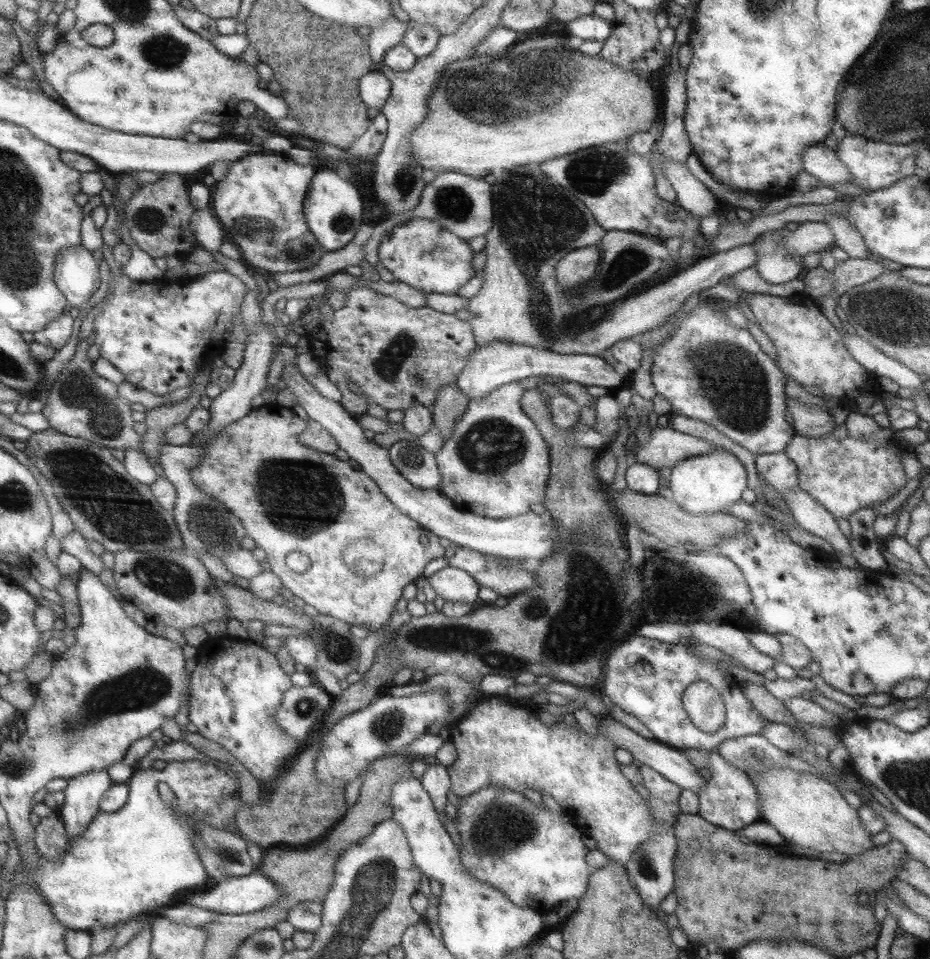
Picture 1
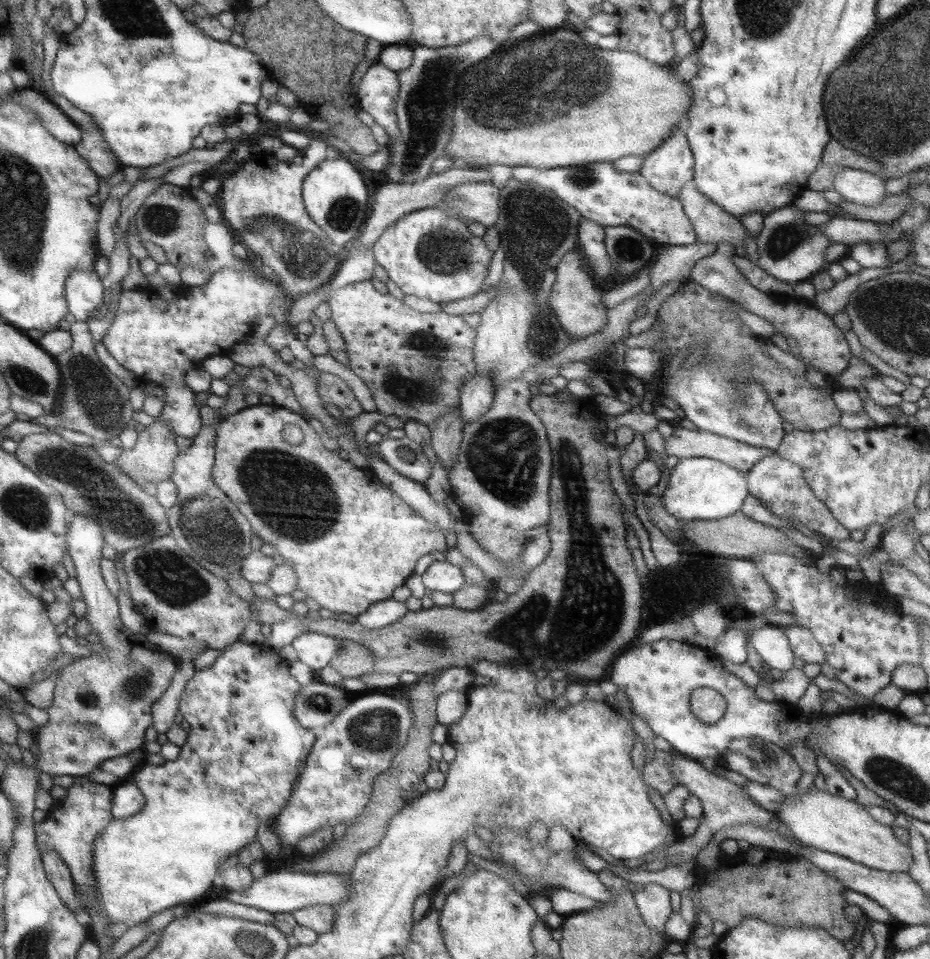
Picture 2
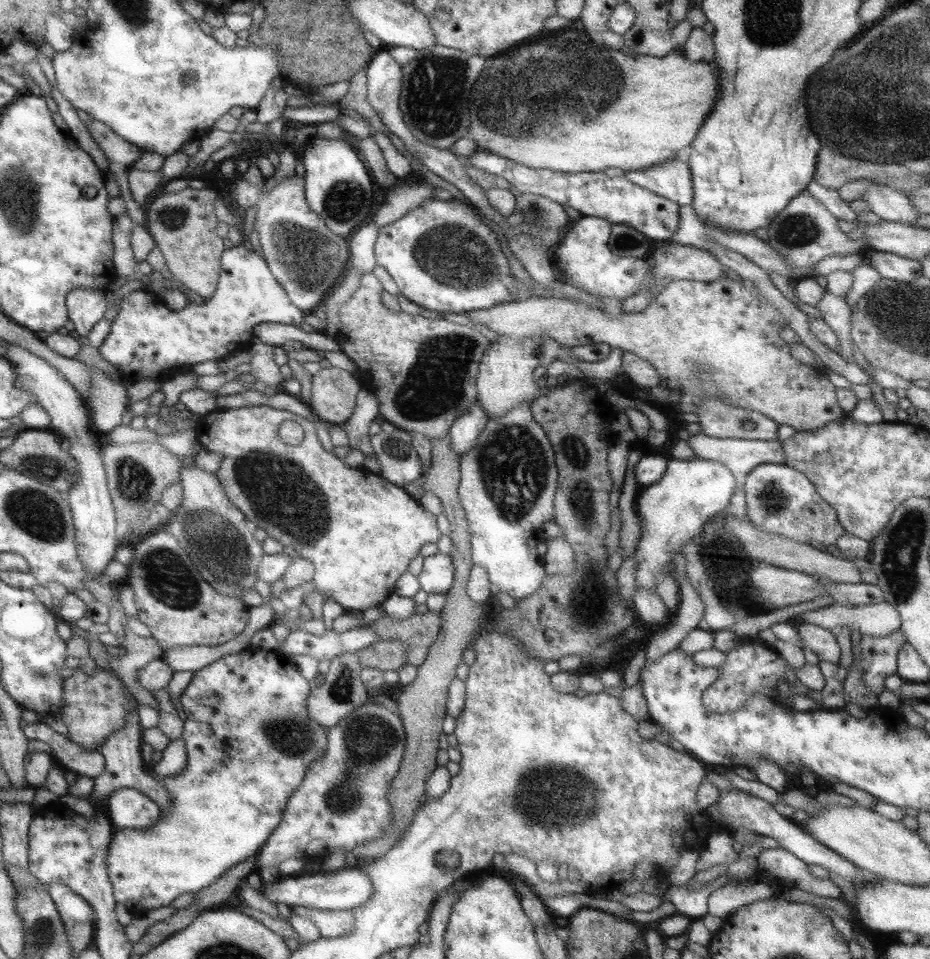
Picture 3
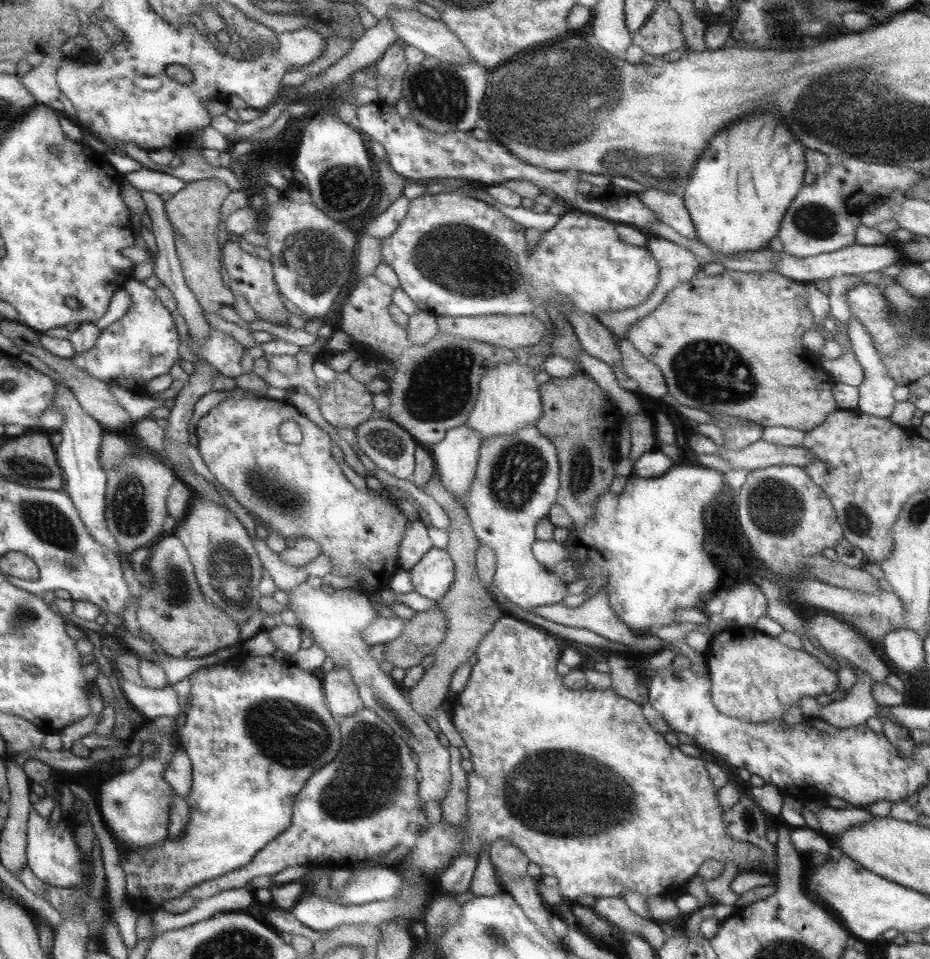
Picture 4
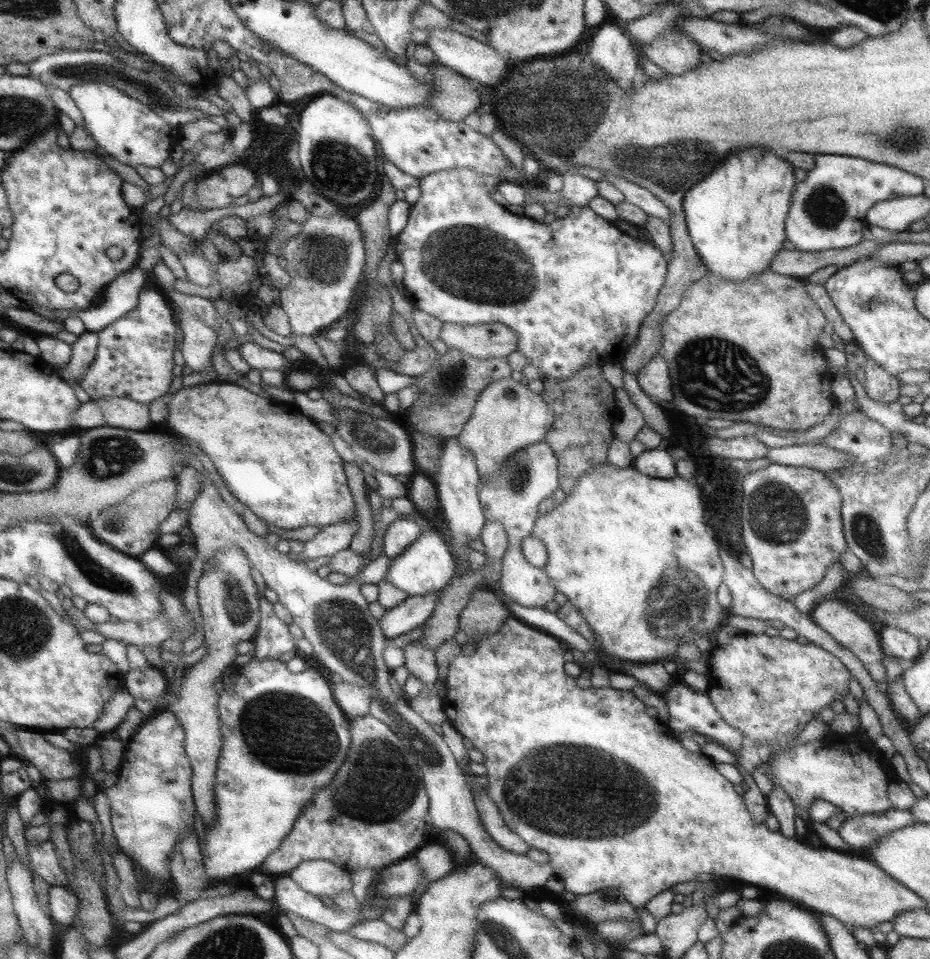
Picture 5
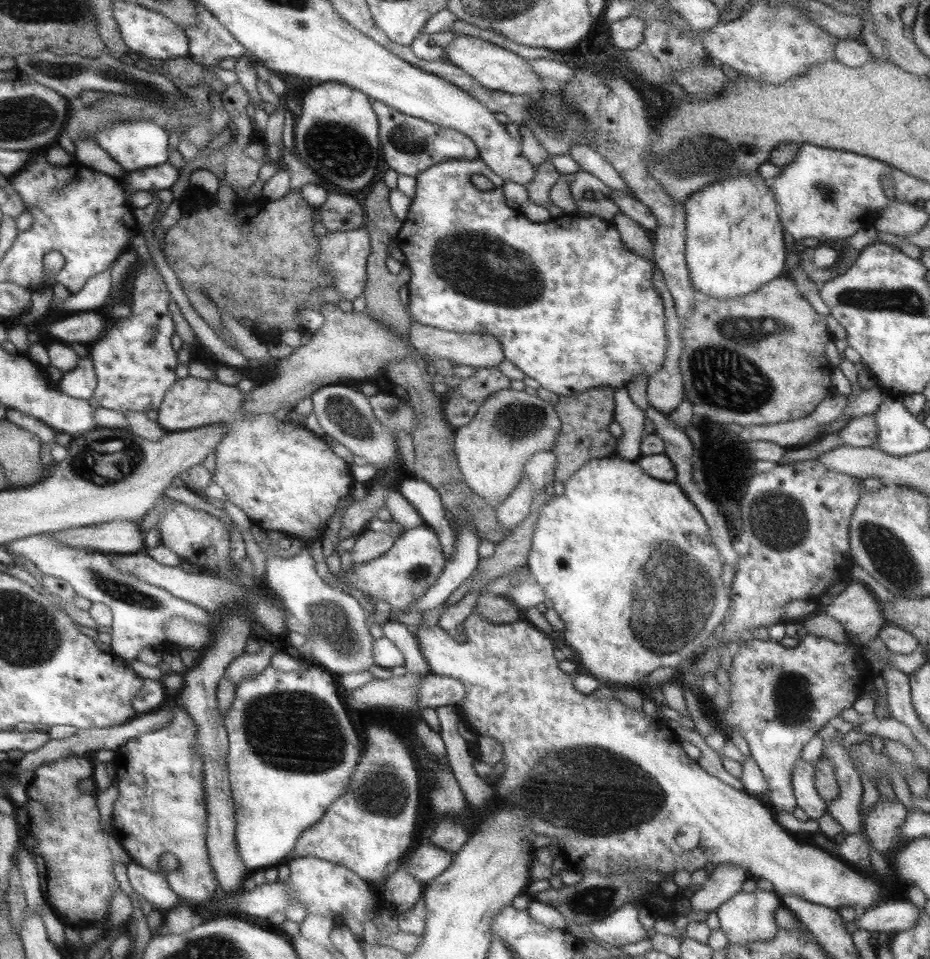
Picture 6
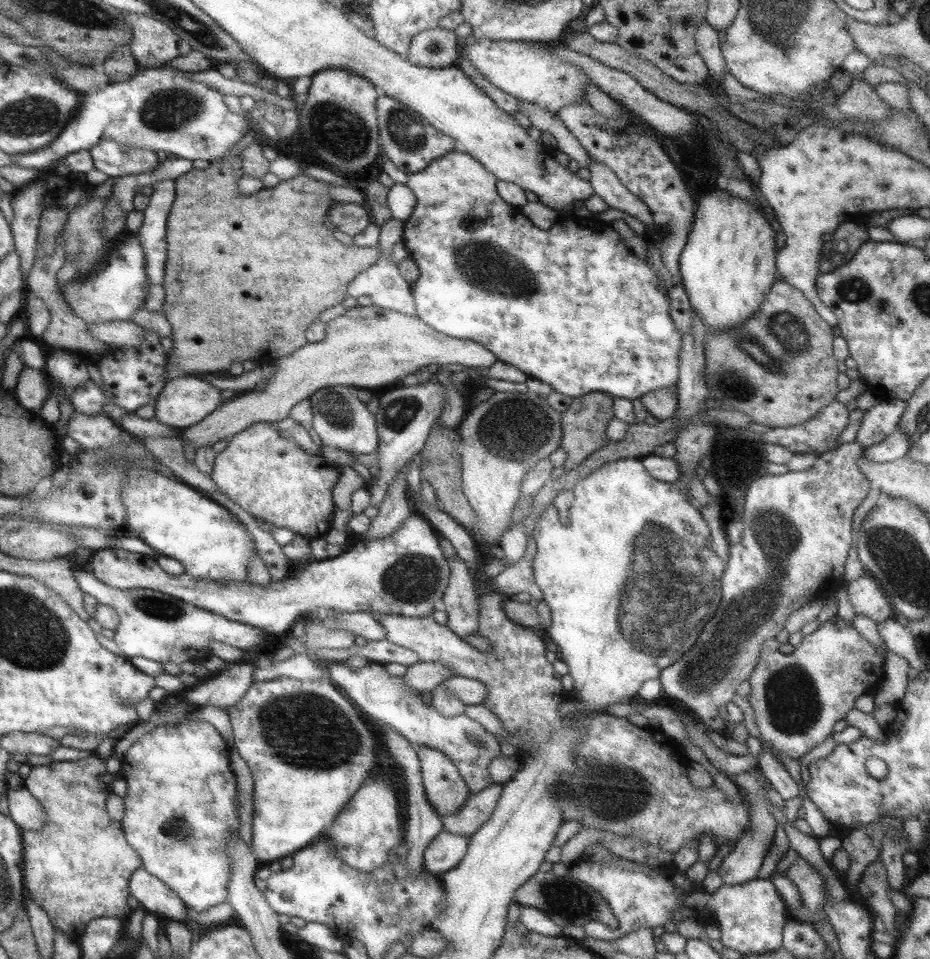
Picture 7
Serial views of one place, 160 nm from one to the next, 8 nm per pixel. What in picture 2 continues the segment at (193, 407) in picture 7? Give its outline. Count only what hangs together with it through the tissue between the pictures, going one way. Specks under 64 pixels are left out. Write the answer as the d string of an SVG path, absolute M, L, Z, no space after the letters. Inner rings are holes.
M274 403L265 405L257 404L246 406L235 414L225 417L219 421L215 427L215 440L213 442L214 464L211 470L211 480L216 487L219 488L227 496L228 500L239 510L239 513L249 522L252 535L259 537L263 543L271 544L277 549L277 552L283 557L283 563L289 565L296 576L296 589L305 594L305 597L314 600L322 609L330 610L334 613L346 612L357 616L365 612L371 604L392 599L392 592L395 588L399 588L405 584L405 579L413 574L415 563L424 554L430 554L433 550L444 552L447 548L445 545L444 534L439 528L433 528L427 520L423 520L421 516L417 516L417 512L413 512L411 508L399 500L397 496L391 494L389 488L383 488L383 484L373 476L368 468L356 468L348 462L338 458L337 452L325 450L319 434L313 431L313 428L303 419L303 415L291 412L286 408L277 406ZM285 424L294 424L302 430L302 441L295 446L291 446L282 440L281 429Z

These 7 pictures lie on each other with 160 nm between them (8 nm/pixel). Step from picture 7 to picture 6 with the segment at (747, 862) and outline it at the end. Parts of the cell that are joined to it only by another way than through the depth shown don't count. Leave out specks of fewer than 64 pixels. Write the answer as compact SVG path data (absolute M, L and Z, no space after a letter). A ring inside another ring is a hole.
M721 863L714 866L707 880L691 894L691 912L708 914L736 892L741 891L741 884L749 878L743 867L733 863Z

